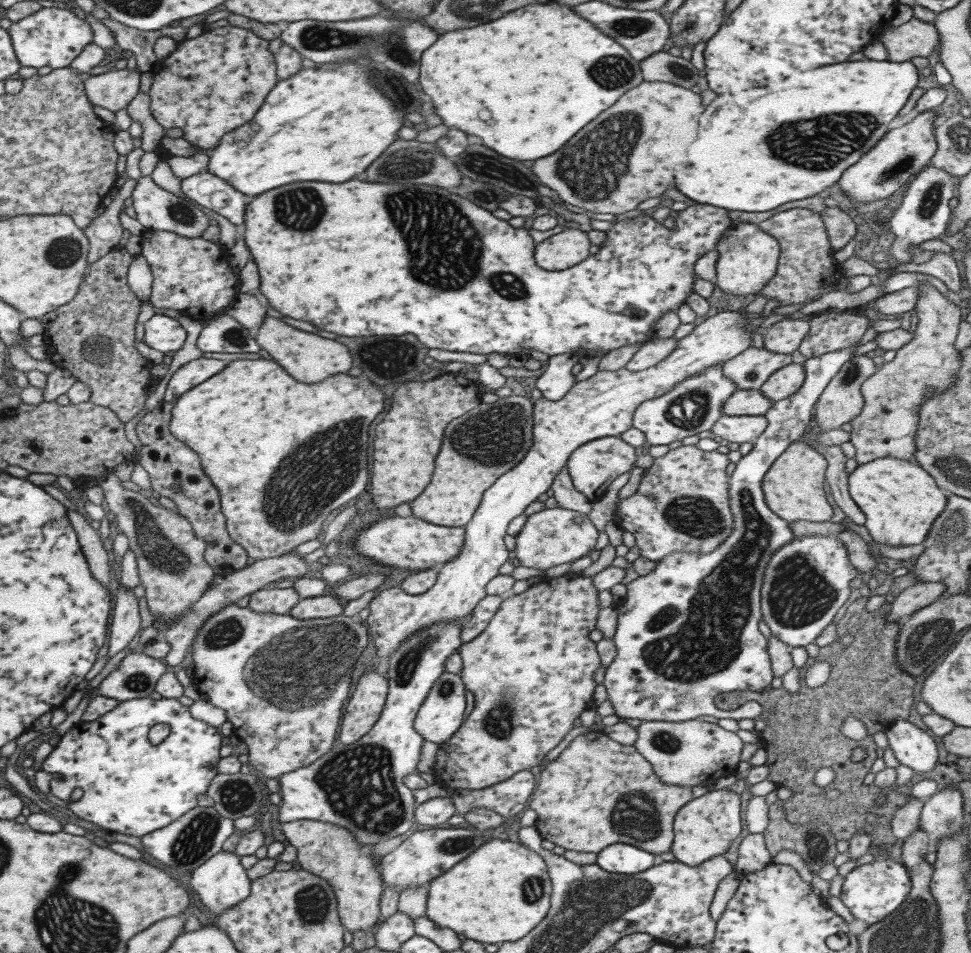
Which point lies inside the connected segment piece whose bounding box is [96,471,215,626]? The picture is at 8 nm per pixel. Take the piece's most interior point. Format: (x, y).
(170, 560)

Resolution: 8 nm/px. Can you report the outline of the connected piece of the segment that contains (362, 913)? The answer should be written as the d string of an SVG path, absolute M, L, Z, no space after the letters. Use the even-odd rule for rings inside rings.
M298 820L280 823L280 832L296 850L296 859L301 869L326 880L336 898L338 919L343 928L350 933L356 930L369 930L380 914L381 882L377 858L359 855L361 844L343 828L319 822L318 820Z

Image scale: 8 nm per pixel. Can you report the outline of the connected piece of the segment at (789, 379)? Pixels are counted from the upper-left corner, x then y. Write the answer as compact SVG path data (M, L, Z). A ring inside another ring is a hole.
M791 362L771 374L758 389L765 398L774 403L790 397L801 386L803 379L802 365Z

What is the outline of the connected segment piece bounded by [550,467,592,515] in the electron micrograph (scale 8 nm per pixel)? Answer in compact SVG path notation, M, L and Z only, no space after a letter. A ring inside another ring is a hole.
M566 467L560 468L553 479L550 492L553 493L553 500L559 506L566 510L579 512L587 515L591 511L591 503L572 486L572 480L568 475Z

